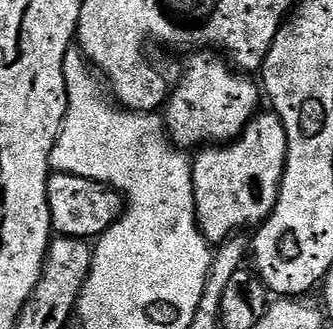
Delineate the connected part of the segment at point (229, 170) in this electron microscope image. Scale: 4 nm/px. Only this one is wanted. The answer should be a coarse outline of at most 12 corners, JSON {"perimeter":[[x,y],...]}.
{"perimeter":[[256,113],[193,158],[208,243],[258,227],[287,163],[283,121]]}

